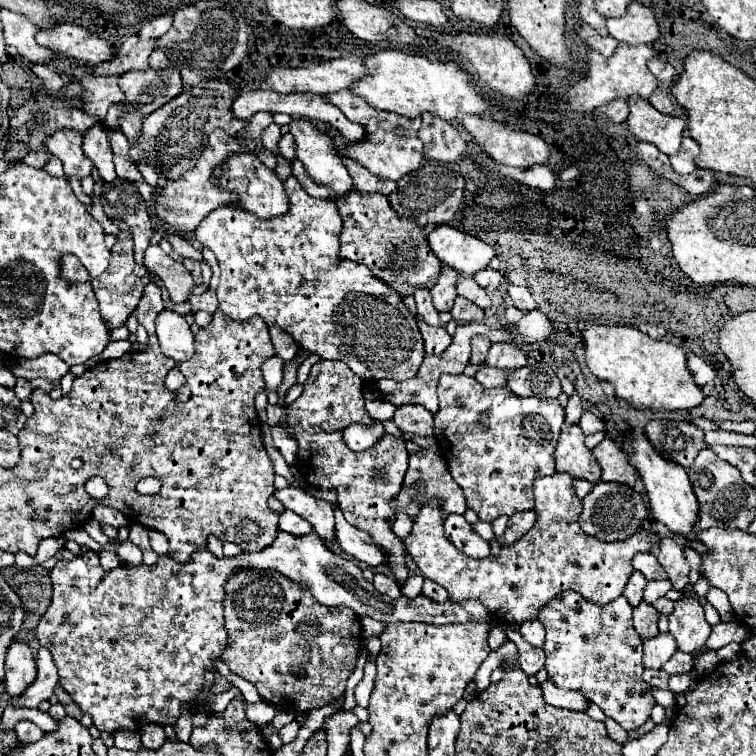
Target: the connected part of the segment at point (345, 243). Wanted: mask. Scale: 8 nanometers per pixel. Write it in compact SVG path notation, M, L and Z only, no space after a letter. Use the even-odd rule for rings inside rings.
M352 189L348 195L336 197L336 207L342 215L343 223L340 236L342 259L364 263L374 273L374 277L396 289L402 299L412 295L416 289L432 289L434 281L438 281L442 263L438 259L414 259L434 257L434 253L416 221L410 217L398 217L386 195Z

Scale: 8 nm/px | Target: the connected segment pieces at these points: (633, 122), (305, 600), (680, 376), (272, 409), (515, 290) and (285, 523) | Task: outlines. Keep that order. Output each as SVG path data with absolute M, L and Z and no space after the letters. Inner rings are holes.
M630 97L628 107L630 107L630 115L626 119L626 125L638 141L652 143L662 153L664 151L676 151L678 153L680 141L682 141L684 129L686 129L684 119L656 111L642 97Z
M236 569L226 581L226 597L224 597L224 627L228 631L228 643L222 653L222 661L242 679L250 681L258 695L286 711L302 711L308 713L310 709L324 707L336 701L344 689L346 681L356 667L356 657L360 651L360 621L354 611L346 607L326 607L320 605L308 587L298 585L296 581L288 579L286 575L274 569ZM294 665L302 665L306 669L304 679L296 679L290 669Z
M594 325L584 331L586 363L590 371L616 387L616 397L638 409L692 409L704 401L702 389L694 383L684 351L664 339L650 339L636 327Z
M268 404L266 407L267 412L266 424L269 426L278 425L284 413L284 409L285 407L278 407L277 405Z
M510 285L508 287L508 295L510 299L514 301L514 305L520 309L520 311L532 311L536 307L536 301L534 297L530 295L530 291L526 287L518 287L518 285Z
M288 509L280 515L280 531L290 533L294 537L304 537L304 535L312 533L310 523L302 521L302 517L298 517L294 511L288 511Z

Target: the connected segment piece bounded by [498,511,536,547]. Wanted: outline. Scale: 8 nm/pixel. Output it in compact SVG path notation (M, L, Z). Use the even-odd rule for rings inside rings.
M526 511L526 513L516 513L514 517L510 517L508 527L504 531L502 537L498 537L500 547L508 547L512 543L518 541L518 537L522 537L524 533L528 533L536 523L536 513L534 511Z

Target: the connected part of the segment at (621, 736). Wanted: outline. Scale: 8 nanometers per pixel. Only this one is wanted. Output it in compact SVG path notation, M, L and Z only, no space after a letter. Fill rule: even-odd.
M606 717L604 727L606 727L606 733L608 733L614 741L618 741L618 743L626 743L626 741L630 739L628 731L624 731L624 729L614 721L614 719L608 719L608 717Z

